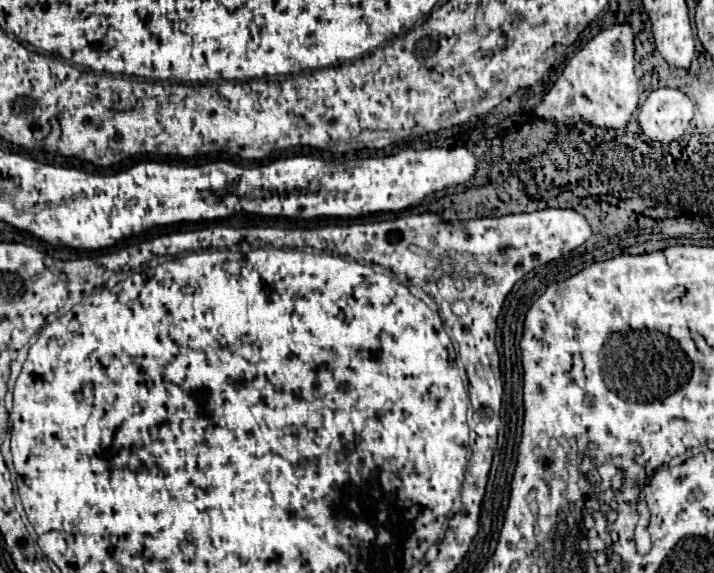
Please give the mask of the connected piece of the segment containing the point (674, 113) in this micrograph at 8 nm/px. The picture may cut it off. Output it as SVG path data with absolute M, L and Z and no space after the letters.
M675 88L653 90L639 110L637 122L649 140L681 140L693 118L693 102Z

